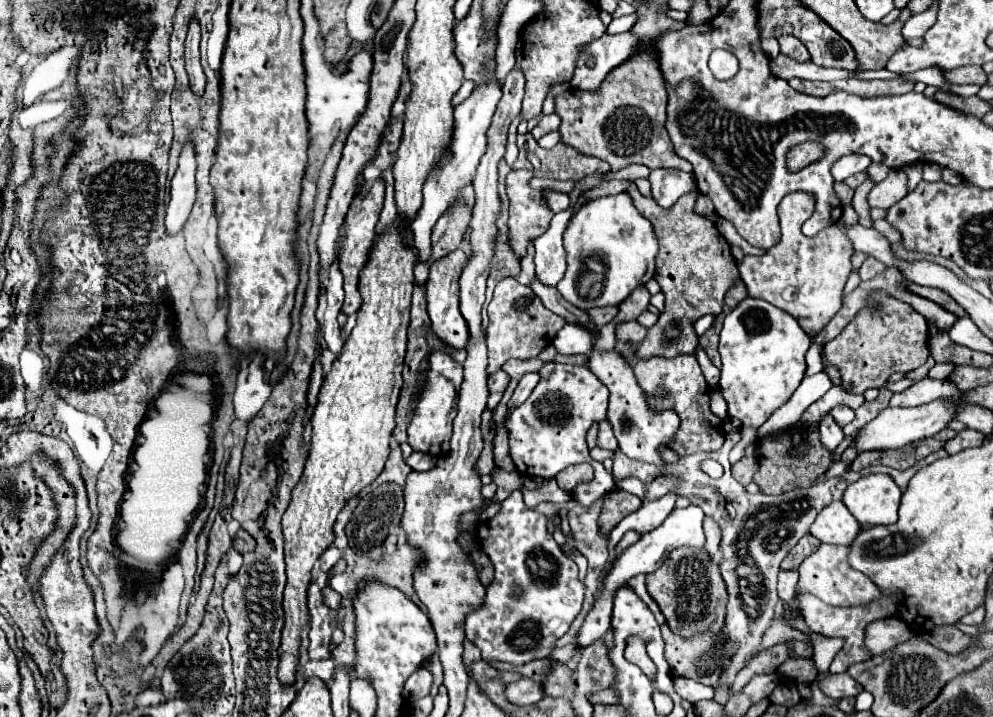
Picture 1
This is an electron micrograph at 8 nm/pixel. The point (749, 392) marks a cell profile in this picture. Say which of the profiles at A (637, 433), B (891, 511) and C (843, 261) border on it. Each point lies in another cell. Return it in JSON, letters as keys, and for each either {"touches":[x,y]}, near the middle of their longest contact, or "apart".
{"A":"apart","B":"apart","C":{"touches":[785,311]}}

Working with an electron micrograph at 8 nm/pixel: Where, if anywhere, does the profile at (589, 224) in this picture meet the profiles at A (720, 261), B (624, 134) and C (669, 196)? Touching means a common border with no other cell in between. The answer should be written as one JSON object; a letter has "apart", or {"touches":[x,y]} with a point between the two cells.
{"A":{"touches":[651,225]},"B":"apart","C":"apart"}

